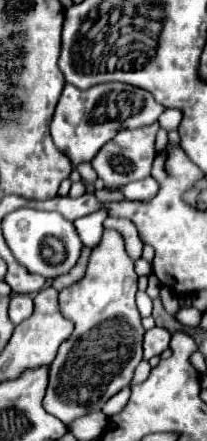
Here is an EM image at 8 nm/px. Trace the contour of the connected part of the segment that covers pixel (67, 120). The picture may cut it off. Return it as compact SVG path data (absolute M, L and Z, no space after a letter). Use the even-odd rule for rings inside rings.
M107 82L107 84L93 86L89 90L79 90L71 84L65 84L53 114L51 136L55 146L63 154L67 154L67 158L77 168L81 162L91 162L95 154L101 150L101 146L107 144L119 130L153 124L163 112L165 106L155 102L149 92L129 84Z

